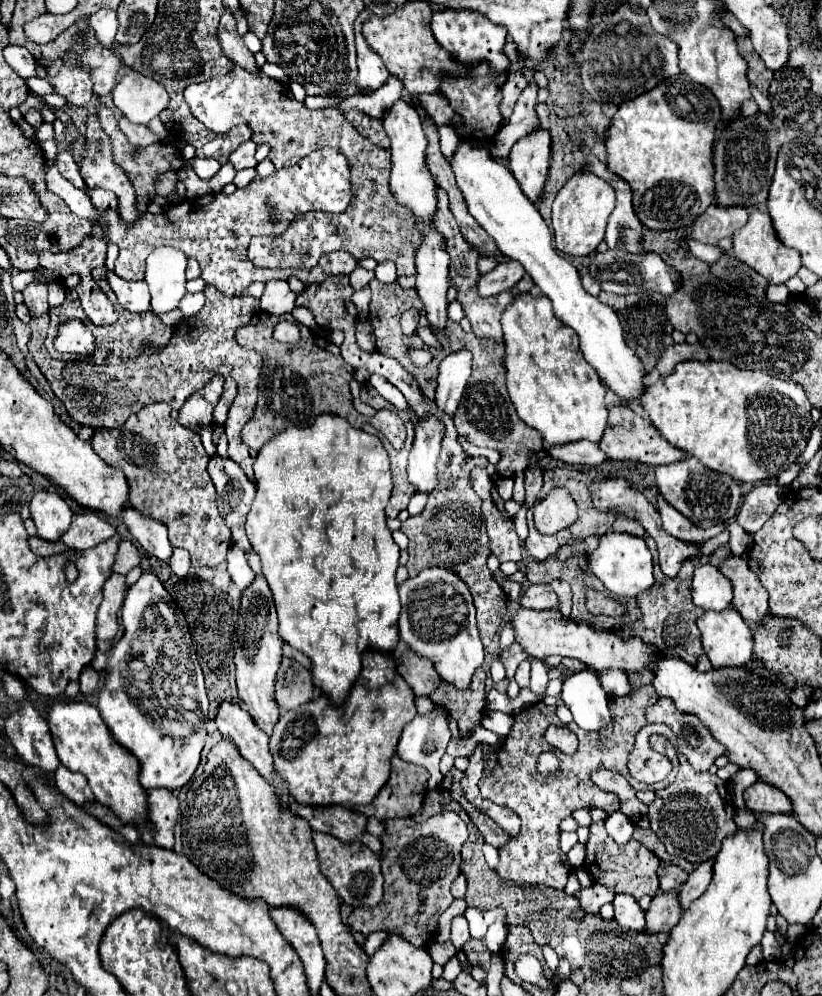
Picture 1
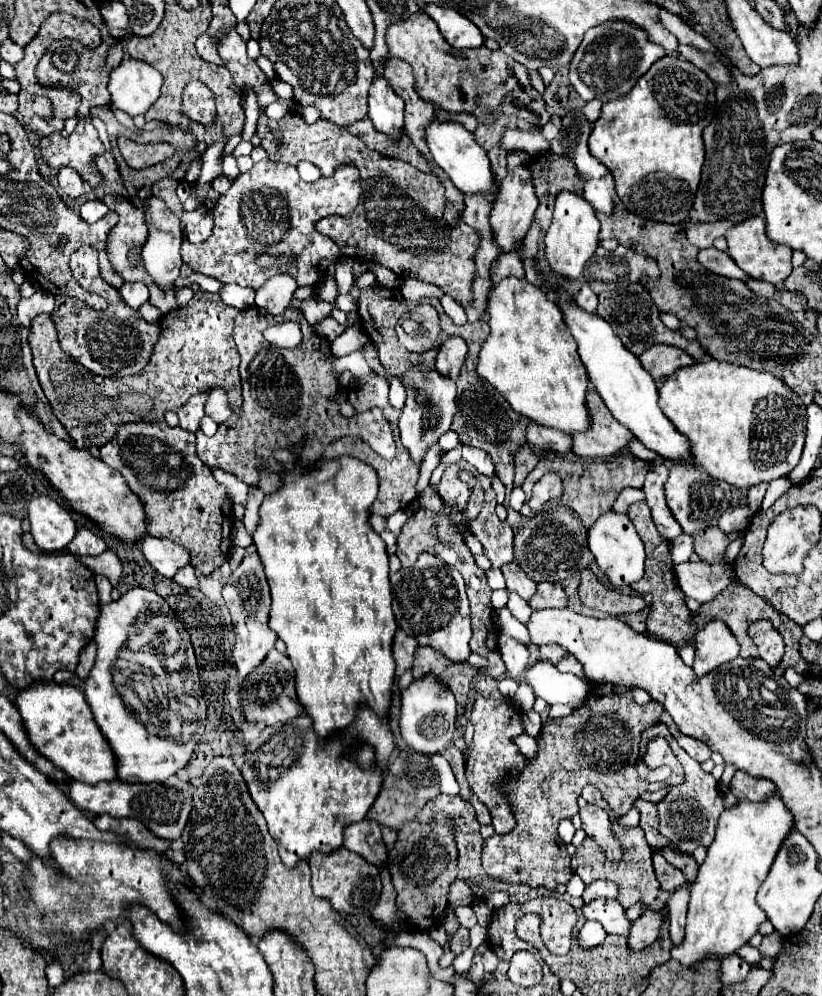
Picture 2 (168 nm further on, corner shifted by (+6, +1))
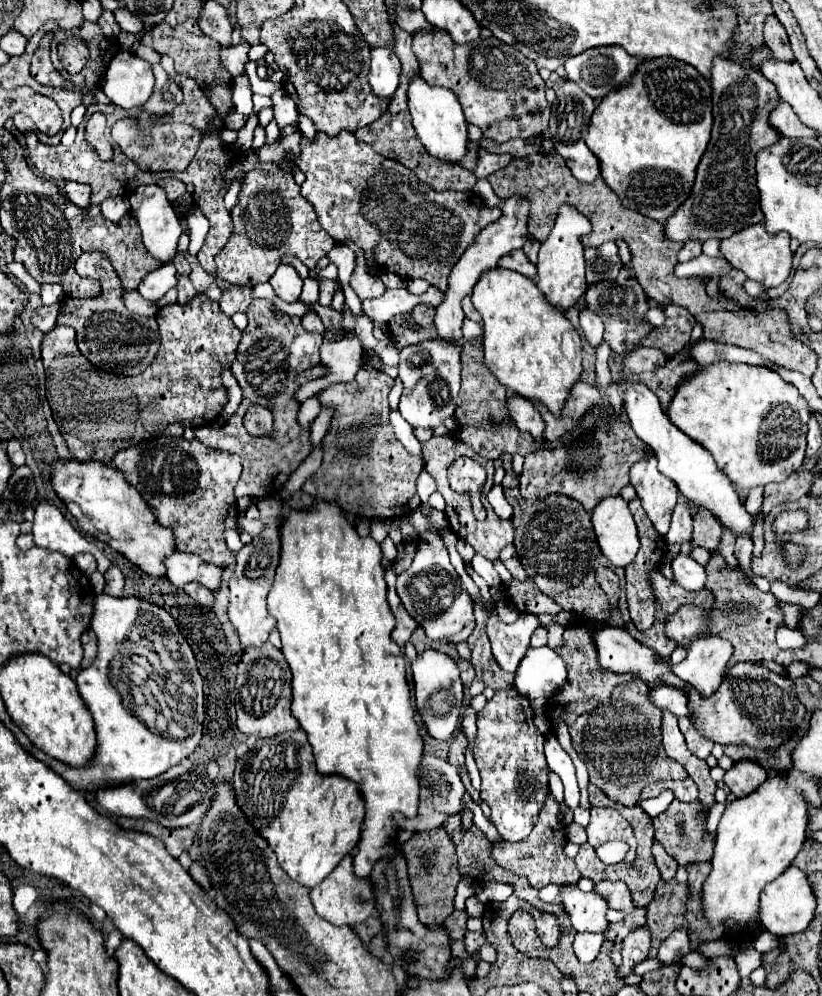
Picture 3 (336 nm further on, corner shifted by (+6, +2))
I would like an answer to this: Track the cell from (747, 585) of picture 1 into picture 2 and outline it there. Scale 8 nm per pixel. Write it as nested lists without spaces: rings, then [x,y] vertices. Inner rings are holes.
[[[710,527],[710,529],[702,529],[700,533],[694,533],[692,537],[694,537],[694,549],[702,561],[726,565],[724,553],[730,539],[726,537],[724,531],[720,531],[718,527]]]

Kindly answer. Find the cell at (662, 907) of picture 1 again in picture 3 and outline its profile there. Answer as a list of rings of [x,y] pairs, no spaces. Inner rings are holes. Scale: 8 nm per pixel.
[[[636,928],[628,934],[628,938],[622,942],[622,962],[618,966],[618,976],[626,978],[634,972],[636,964],[640,964],[644,958],[648,958],[650,950],[650,936],[648,928]]]

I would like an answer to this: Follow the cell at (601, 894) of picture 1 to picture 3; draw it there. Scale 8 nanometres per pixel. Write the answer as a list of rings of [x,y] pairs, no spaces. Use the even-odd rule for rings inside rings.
[[[598,882],[596,892],[608,902],[610,908],[622,910],[624,914],[630,914],[634,910],[634,902],[630,896],[630,890],[624,882]]]

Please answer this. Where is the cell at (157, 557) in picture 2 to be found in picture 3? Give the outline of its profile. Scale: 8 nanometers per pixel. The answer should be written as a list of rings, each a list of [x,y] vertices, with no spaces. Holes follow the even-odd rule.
[[[174,552],[164,560],[168,570],[168,580],[178,588],[184,588],[188,582],[198,582],[208,590],[218,590],[222,586],[222,568],[210,562],[204,562],[200,556]]]

